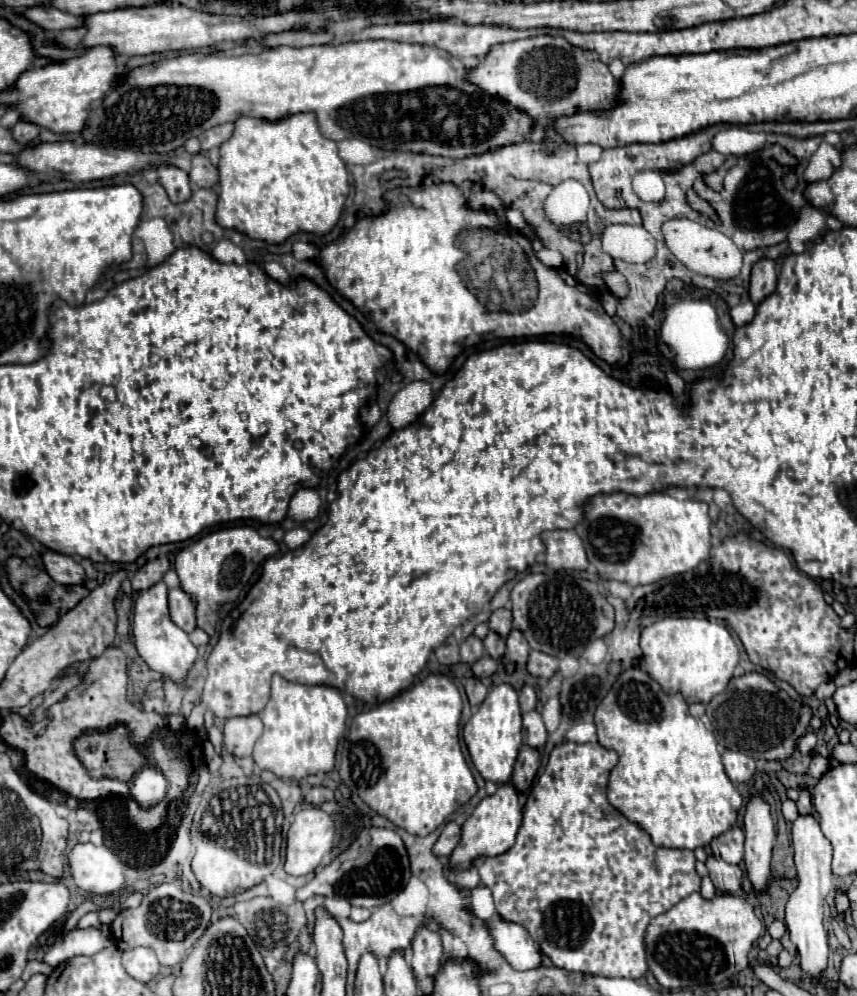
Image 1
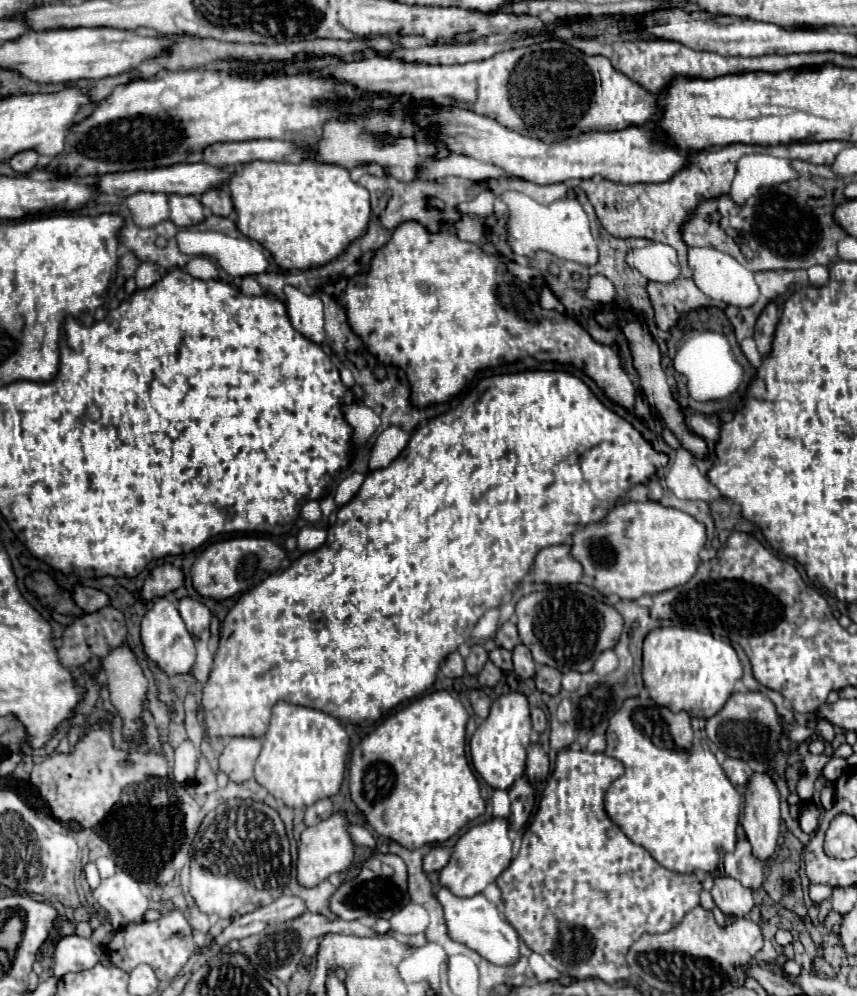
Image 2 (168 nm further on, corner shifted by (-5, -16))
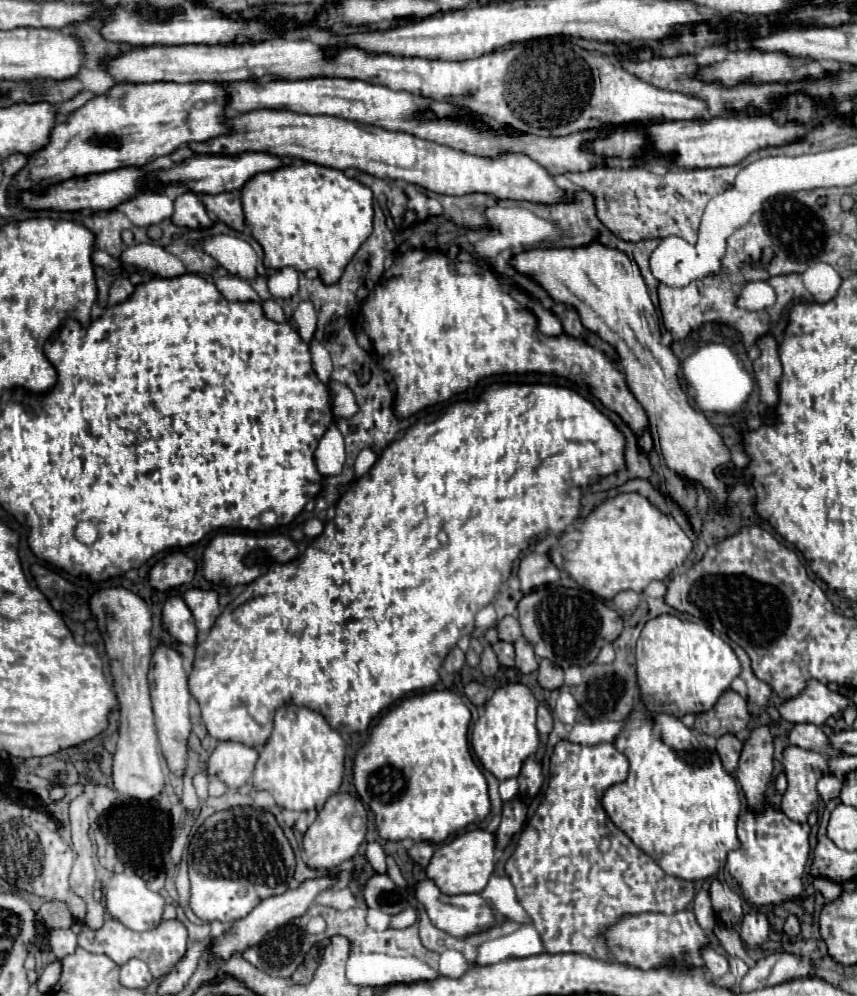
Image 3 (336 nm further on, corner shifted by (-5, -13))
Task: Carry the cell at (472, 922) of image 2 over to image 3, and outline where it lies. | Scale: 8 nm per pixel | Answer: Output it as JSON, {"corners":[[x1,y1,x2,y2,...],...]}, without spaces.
{"corners":[[422,879,422,881,414,883,414,895,422,903,422,907,426,909,434,927,438,927,438,929,442,929,454,937,466,937,466,935,472,935,472,933,478,933,478,931,484,931,484,929,496,925,496,917,494,917,492,909,476,893,448,897,448,895,442,895,440,889,430,879]]}

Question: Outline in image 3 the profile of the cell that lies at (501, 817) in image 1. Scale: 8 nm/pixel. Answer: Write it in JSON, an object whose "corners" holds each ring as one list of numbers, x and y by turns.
{"corners":[[482,829,466,831,458,835,454,841,446,845,438,845,432,861,426,867,426,875,444,895,460,895,460,893,480,893,490,875,494,873,494,835]]}

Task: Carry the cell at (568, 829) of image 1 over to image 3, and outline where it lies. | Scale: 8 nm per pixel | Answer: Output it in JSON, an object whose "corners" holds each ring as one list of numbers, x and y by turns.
{"corners":[[560,741,556,743,554,747,554,753,550,757,550,781,548,781,548,789,544,793,544,799,540,803,540,807,536,809,534,817,526,823,520,839,518,839,518,845,512,853,512,857,506,861,506,873,508,877,512,879,514,883,514,889,516,889,516,897,518,901,522,903,522,907,528,911,528,915,532,917,534,921,534,927,538,929,542,941,544,941,544,947,548,953,566,953,566,951,574,951,574,953,586,953,590,957,596,957,596,959,610,959,608,955,608,949,604,947,604,939,600,937,600,933,612,925,614,921,618,921,622,915,626,913,646,913,646,911,658,911,658,913,664,913,664,915,674,915,682,909,686,909,692,899,694,899,694,883,692,881,684,881,684,879,678,879,678,877,672,877,668,873,664,873,654,861,652,857,648,857,642,849,638,849,622,831,616,829,616,825,610,821,610,817,606,815,604,807,602,807,602,795,608,787,616,785,616,783,622,783,624,779,628,777,628,759,612,745,612,743,600,743,600,745,576,745,576,743,570,743,570,741]]}

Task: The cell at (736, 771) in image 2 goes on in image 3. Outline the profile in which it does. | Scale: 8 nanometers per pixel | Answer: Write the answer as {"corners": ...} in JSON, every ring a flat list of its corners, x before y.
{"corners":[[724,735,716,739,716,751,722,759,722,765,726,771,734,771,738,767,740,751,742,751,742,741,736,735]]}

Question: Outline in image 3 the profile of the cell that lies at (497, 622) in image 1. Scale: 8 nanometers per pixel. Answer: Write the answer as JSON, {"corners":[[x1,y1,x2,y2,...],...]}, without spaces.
{"corners":[[512,615,504,617,502,621,498,621,496,629,498,629,500,639,502,639,502,641,508,641,508,643,514,643,514,641,518,641,518,639,522,637,522,633,520,633,520,623,518,623,518,619,512,617]]}

